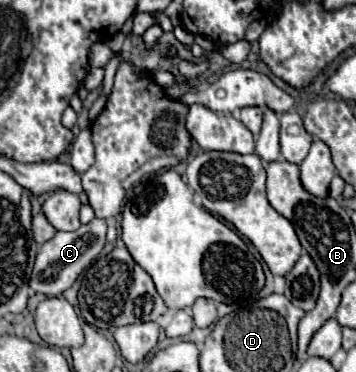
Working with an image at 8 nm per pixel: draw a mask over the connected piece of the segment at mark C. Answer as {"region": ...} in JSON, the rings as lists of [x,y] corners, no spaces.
{"region":[[[92,219],[90,223],[80,225],[76,231],[56,231],[56,235],[50,241],[46,241],[36,255],[30,287],[46,297],[58,297],[62,291],[74,285],[78,275],[92,263],[92,259],[100,255],[104,245],[106,245],[106,221],[100,219]]]}

